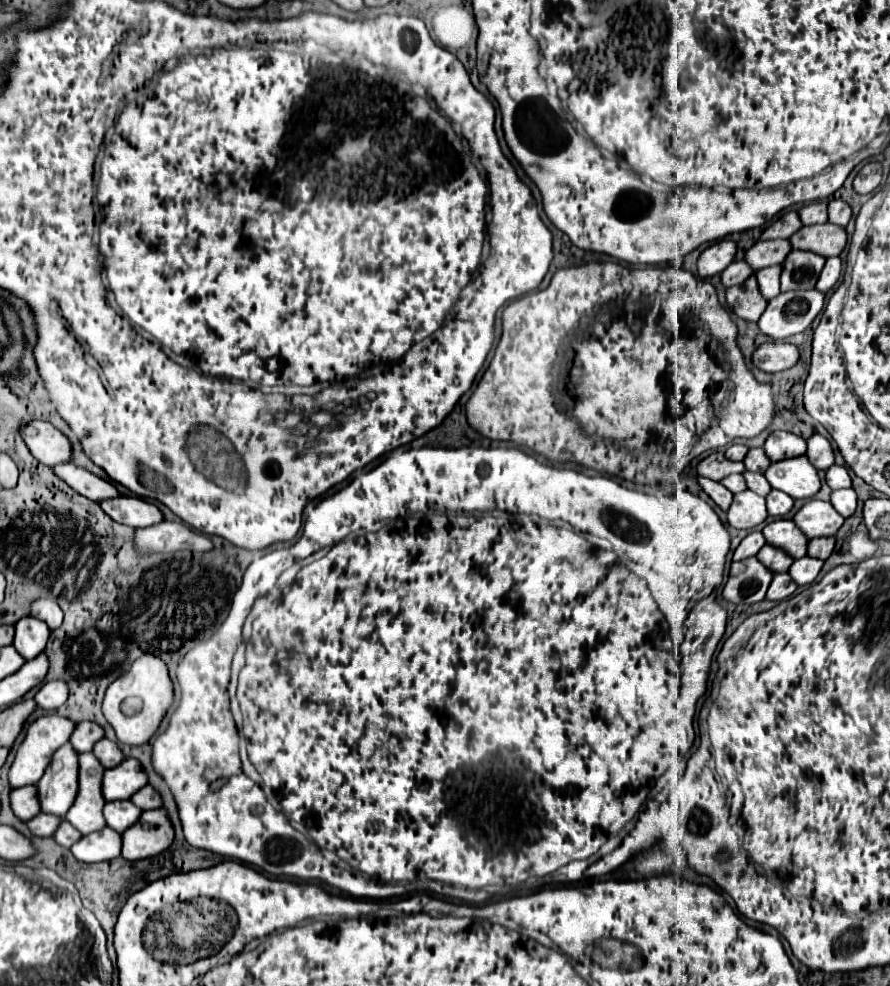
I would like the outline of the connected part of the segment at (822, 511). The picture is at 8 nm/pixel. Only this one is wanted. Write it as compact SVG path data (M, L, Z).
M807 500L793 516L793 522L807 538L835 536L843 520L845 518L829 502L821 500Z

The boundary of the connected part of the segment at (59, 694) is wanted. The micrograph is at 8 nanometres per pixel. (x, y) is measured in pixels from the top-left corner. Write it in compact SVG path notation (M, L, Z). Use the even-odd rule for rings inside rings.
M47 682L37 694L35 694L35 702L39 708L47 710L47 712L53 712L55 708L63 706L63 698L67 698L69 690L67 690L67 684L65 682Z

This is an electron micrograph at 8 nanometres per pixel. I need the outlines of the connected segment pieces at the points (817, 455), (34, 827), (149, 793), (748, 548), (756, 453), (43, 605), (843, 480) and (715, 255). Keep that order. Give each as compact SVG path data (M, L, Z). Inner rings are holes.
M813 434L807 438L807 458L817 470L827 470L833 464L833 448L829 440L821 434Z
M37 814L35 818L31 818L27 822L27 828L33 836L53 836L55 828L59 826L59 818L51 816L51 814Z
M147 784L141 790L137 790L131 798L129 798L137 808L141 810L153 810L153 808L161 808L161 796Z
M759 530L749 532L749 534L741 540L741 544L737 546L737 550L735 550L735 554L733 554L733 560L741 560L741 558L755 556L755 554L763 548L763 544L765 544L765 538L763 538L763 534L761 534Z
M751 448L749 452L747 452L747 456L745 456L745 468L747 470L757 470L757 472L763 472L767 466L769 466L769 458L765 456L765 452L763 452L763 448Z
M37 598L31 602L31 616L47 622L47 626L51 630L59 628L63 622L63 610L59 608L57 602L49 600L49 598Z
M833 464L833 466L827 470L825 480L827 480L829 488L833 488L833 490L837 490L837 488L849 488L849 486L851 486L851 478L849 478L847 468L837 466L837 464Z
M719 240L713 242L709 248L705 248L697 260L697 274L701 278L711 278L715 274L721 274L735 258L737 246L733 240Z

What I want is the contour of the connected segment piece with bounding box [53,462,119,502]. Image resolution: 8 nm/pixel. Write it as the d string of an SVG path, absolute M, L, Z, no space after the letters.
M61 462L59 466L53 466L53 472L63 482L67 482L75 492L91 498L93 502L101 502L103 498L115 498L115 496L119 496L117 488L111 482L107 482L107 480L91 474L85 468L79 468L73 462Z

